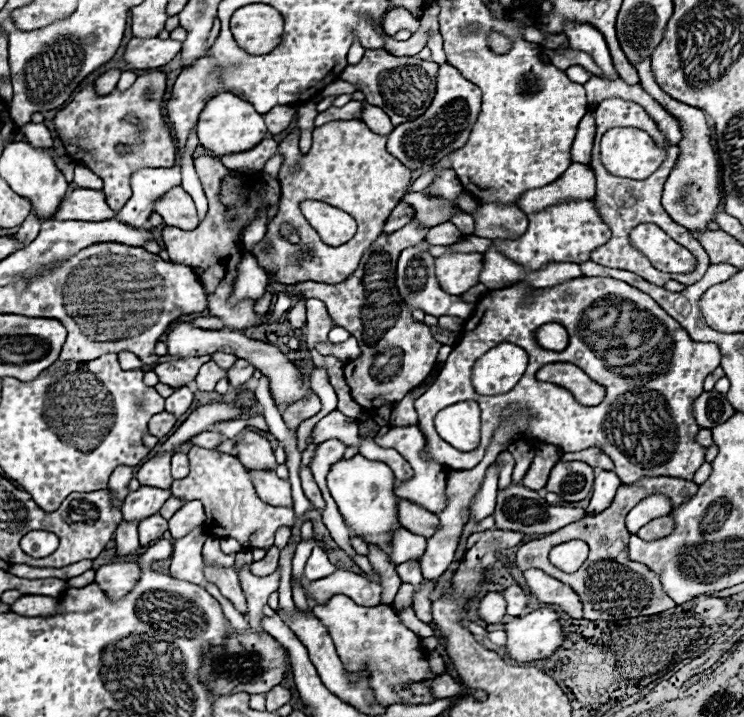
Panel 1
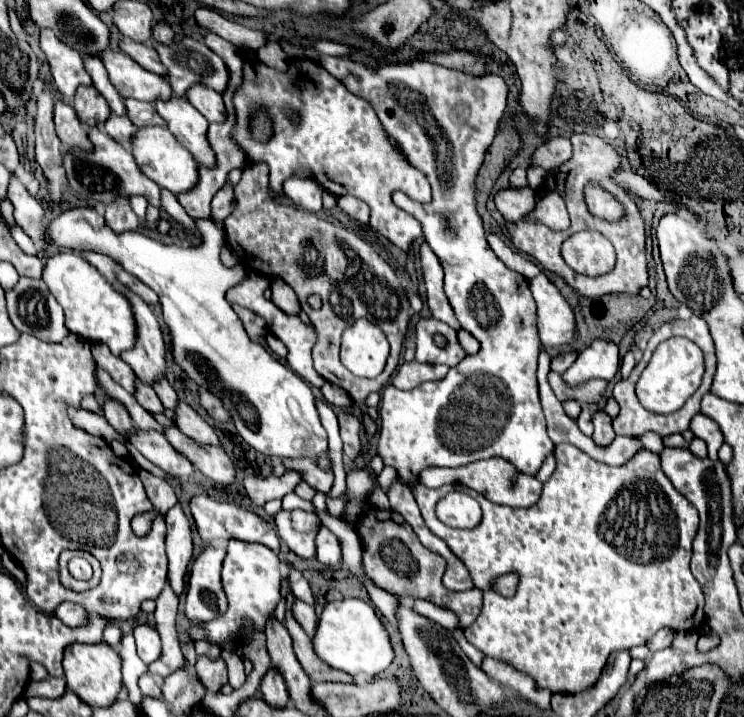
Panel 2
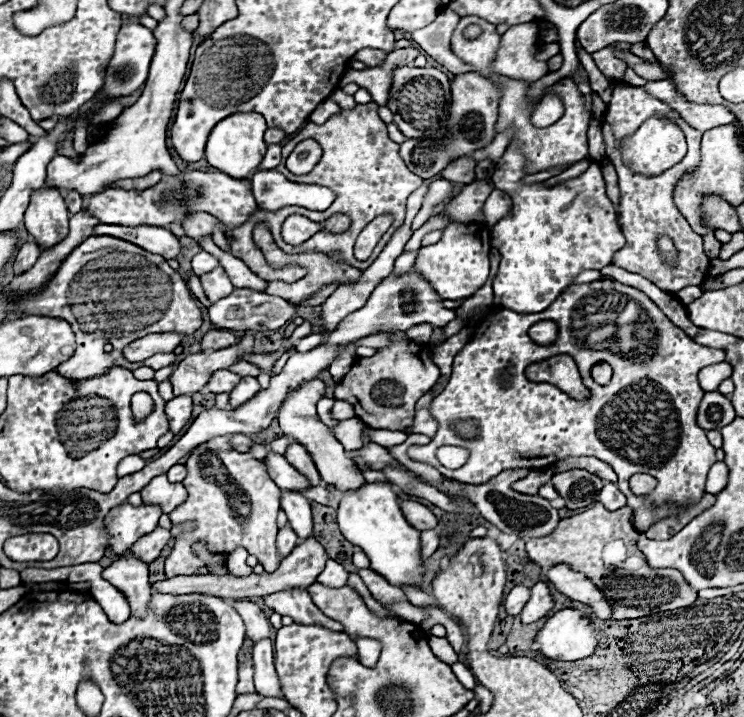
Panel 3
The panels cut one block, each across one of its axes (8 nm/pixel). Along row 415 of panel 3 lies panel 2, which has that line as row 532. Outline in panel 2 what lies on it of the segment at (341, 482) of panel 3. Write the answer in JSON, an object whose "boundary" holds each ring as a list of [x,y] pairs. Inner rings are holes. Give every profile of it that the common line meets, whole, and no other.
{"boundary":[[[280,510],[274,516],[280,538],[302,558],[312,558],[316,554],[316,532],[320,528],[320,518],[314,512],[304,510]]]}

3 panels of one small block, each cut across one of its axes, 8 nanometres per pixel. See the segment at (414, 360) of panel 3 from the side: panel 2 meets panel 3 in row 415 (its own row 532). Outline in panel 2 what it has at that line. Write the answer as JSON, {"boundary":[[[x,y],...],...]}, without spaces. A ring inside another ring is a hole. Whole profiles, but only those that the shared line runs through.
{"boundary":[[[380,520],[374,532],[358,532],[358,536],[364,546],[364,554],[362,554],[364,572],[376,586],[396,596],[430,600],[440,608],[452,610],[458,616],[458,620],[460,620],[460,612],[480,612],[482,590],[472,588],[470,592],[452,592],[444,588],[442,574],[446,570],[446,560],[440,554],[422,546],[412,526],[408,526],[406,522],[398,524],[394,520]]]}

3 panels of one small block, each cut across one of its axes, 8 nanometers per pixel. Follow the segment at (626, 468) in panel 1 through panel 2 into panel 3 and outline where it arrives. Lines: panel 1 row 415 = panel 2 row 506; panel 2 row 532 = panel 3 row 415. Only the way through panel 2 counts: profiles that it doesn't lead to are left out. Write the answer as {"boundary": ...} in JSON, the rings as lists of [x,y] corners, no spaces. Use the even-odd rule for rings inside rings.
{"boundary":[[[608,280],[572,284],[546,308],[546,312],[516,314],[504,308],[478,326],[474,338],[454,356],[452,376],[446,388],[430,404],[430,412],[438,420],[436,436],[428,446],[412,446],[408,454],[412,460],[428,462],[446,478],[464,484],[486,484],[504,470],[544,468],[566,456],[596,456],[610,464],[618,474],[618,488],[626,494],[628,506],[634,512],[634,528],[646,532],[652,524],[672,514],[672,504],[684,508],[700,502],[704,496],[704,480],[708,468],[716,462],[716,448],[706,440],[706,430],[696,424],[696,410],[704,396],[704,390],[698,384],[698,372],[700,368],[722,360],[722,350],[696,344],[640,290]],[[628,302],[640,302],[642,306],[638,310],[638,304],[634,304],[632,314],[636,316],[630,318],[630,322],[634,320],[634,324],[628,326],[628,330],[632,328],[630,336],[624,340],[616,338],[616,354],[588,348],[588,334],[602,324],[616,322]],[[538,320],[554,320],[558,324],[558,338],[554,344],[540,346],[528,336],[528,328]],[[636,322],[652,322],[654,326]],[[556,354],[570,354],[576,360],[584,386],[590,390],[588,400],[578,402],[552,384],[526,380],[526,366]],[[600,362],[608,362],[614,368],[610,386],[600,386],[590,376],[590,368]],[[648,364],[652,364],[652,370]],[[502,372],[510,372],[508,384],[502,384]],[[628,386],[630,390],[624,390]],[[458,420],[474,420],[482,432],[472,440],[462,438],[454,432]],[[440,446],[468,448],[470,458],[458,470],[442,468],[436,458]],[[636,472],[650,474],[658,480],[658,486],[648,500],[634,496],[628,488],[628,480]],[[654,502],[662,506],[662,516],[656,516],[656,508],[650,506]]]}

